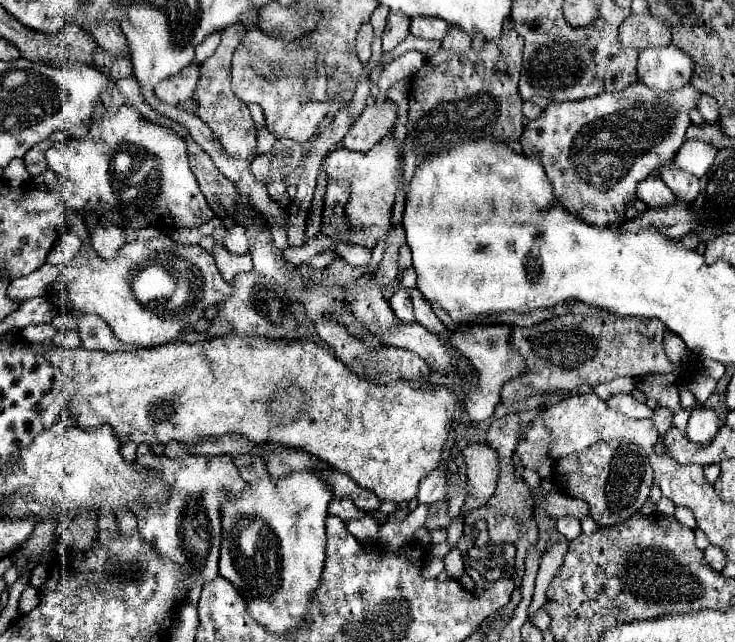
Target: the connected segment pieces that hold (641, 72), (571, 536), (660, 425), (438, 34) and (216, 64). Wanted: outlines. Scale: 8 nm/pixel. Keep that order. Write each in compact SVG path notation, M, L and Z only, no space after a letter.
M675 44L663 48L647 48L639 52L637 76L639 82L647 84L651 90L671 92L689 84L693 74L693 62L689 56L675 48Z
M565 516L565 518L559 518L557 520L557 530L567 538L567 540L575 540L579 534L581 534L581 524L579 520L571 518L571 516Z
M655 408L653 416L651 416L651 422L655 424L655 428L659 430L659 434L665 434L669 428L671 428L671 422L673 420L673 414L667 410L667 408Z
M413 18L411 20L411 34L427 40L443 40L449 32L449 24L439 18Z
M233 24L231 28L223 30L219 48L215 50L213 56L209 56L199 66L201 78L199 78L197 90L193 94L193 102L197 104L195 114L211 128L213 138L221 144L221 148L229 156L253 160L257 156L257 130L255 130L255 124L253 124L253 118L249 114L247 104L241 102L231 90L231 56L235 52L237 44L241 42L243 34L245 34L245 26L243 24Z

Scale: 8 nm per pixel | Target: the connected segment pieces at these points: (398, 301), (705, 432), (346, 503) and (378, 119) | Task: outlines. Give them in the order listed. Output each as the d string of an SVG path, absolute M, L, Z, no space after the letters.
M395 290L395 294L389 298L389 306L399 316L399 320L403 320L403 322L413 322L415 320L413 304L411 304L411 298L405 290Z
M695 408L691 412L691 418L687 422L687 436L695 444L709 444L719 432L717 424L717 414L709 408Z
M347 496L331 500L331 504L329 504L329 514L339 516L341 520L363 518L363 516L365 516L365 512L363 512L363 510L359 510L359 508L353 504L353 500L351 500L351 498L347 498Z
M393 102L375 104L371 110L361 112L361 116L355 120L351 130L343 138L343 146L349 150L367 152L393 130L395 120L397 120L397 106Z

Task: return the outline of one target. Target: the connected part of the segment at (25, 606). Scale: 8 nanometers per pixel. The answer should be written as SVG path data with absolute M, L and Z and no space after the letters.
M27 586L23 590L23 596L19 600L19 612L21 614L27 614L31 608L35 608L39 604L39 592L33 588L33 586Z

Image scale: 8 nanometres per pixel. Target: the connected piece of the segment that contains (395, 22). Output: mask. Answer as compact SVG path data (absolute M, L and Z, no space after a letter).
M389 12L387 26L383 32L383 50L391 52L399 42L405 40L407 34L409 34L409 16L401 12Z

